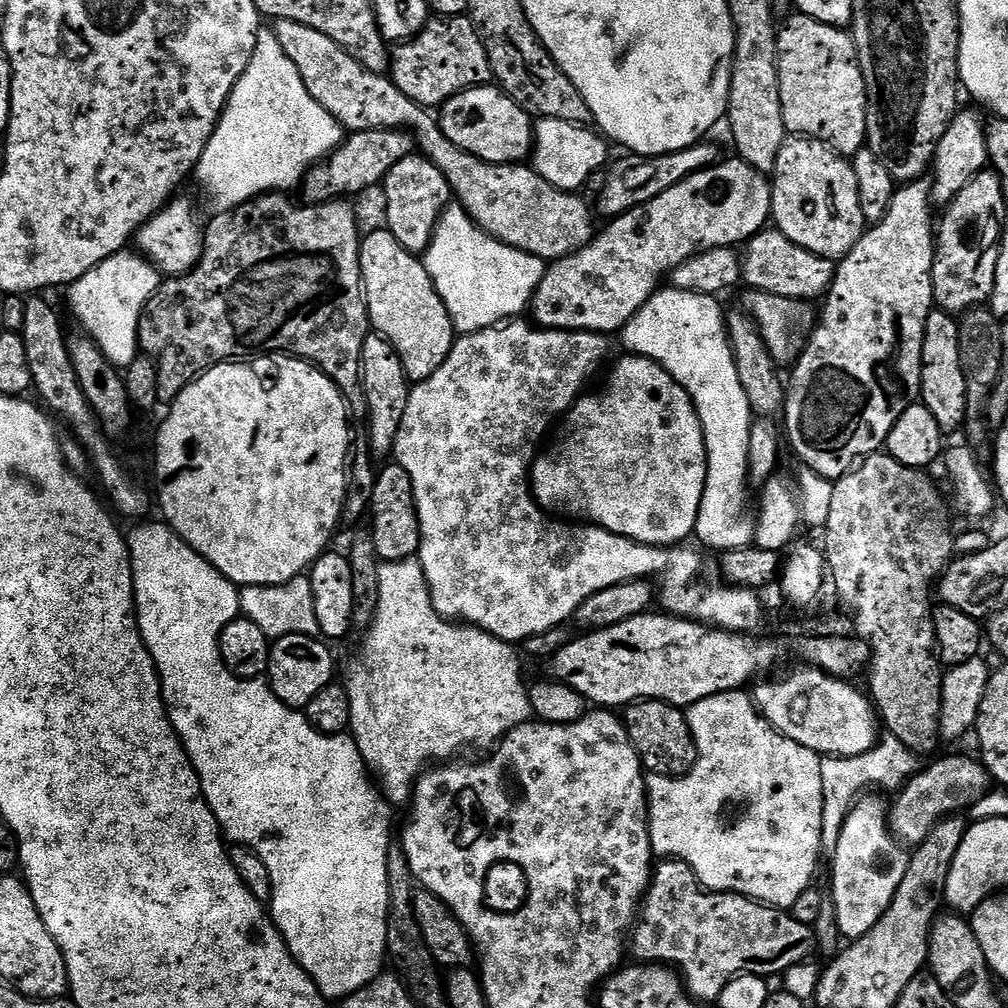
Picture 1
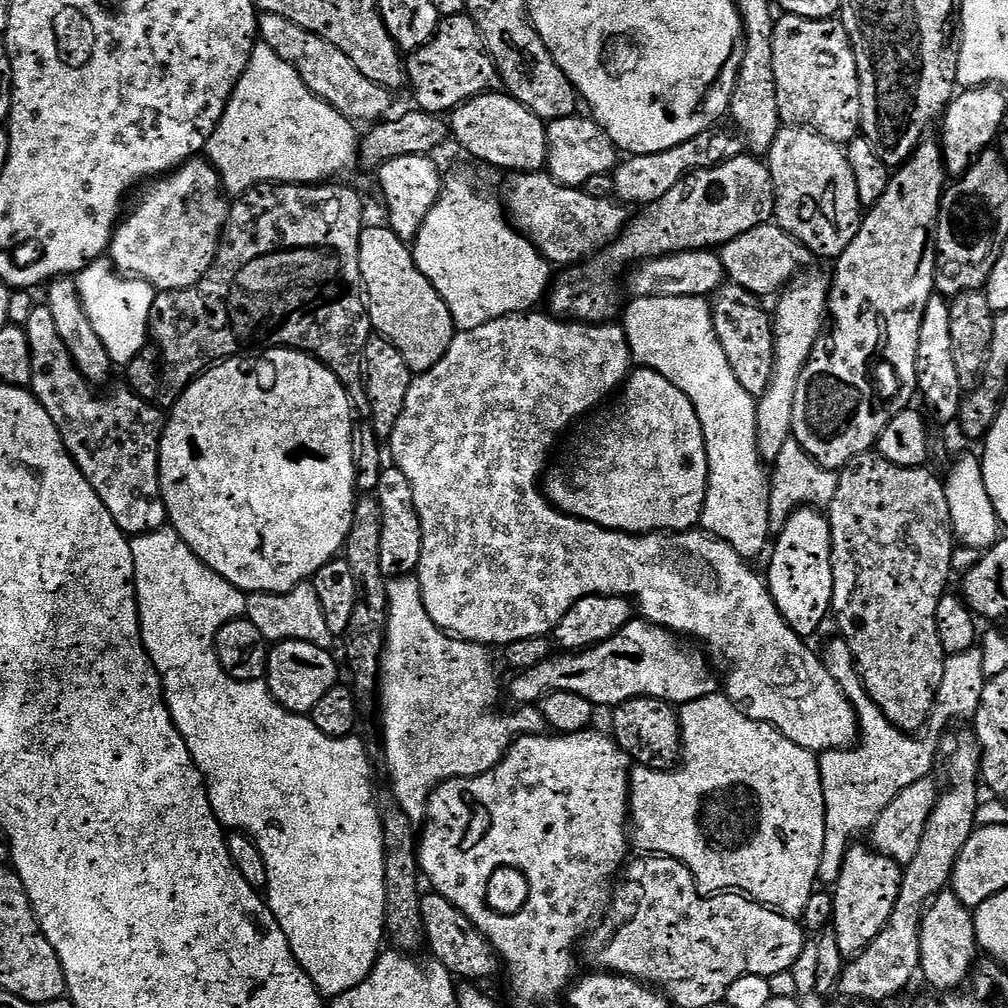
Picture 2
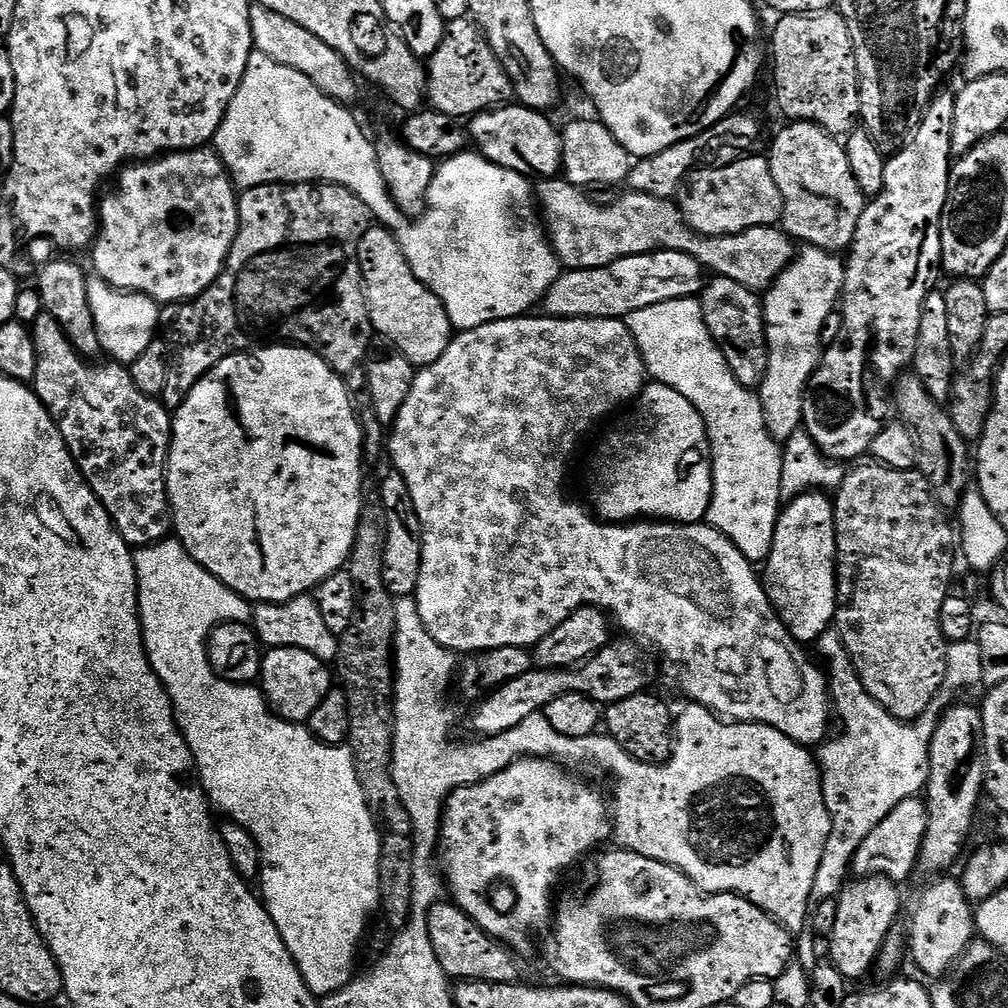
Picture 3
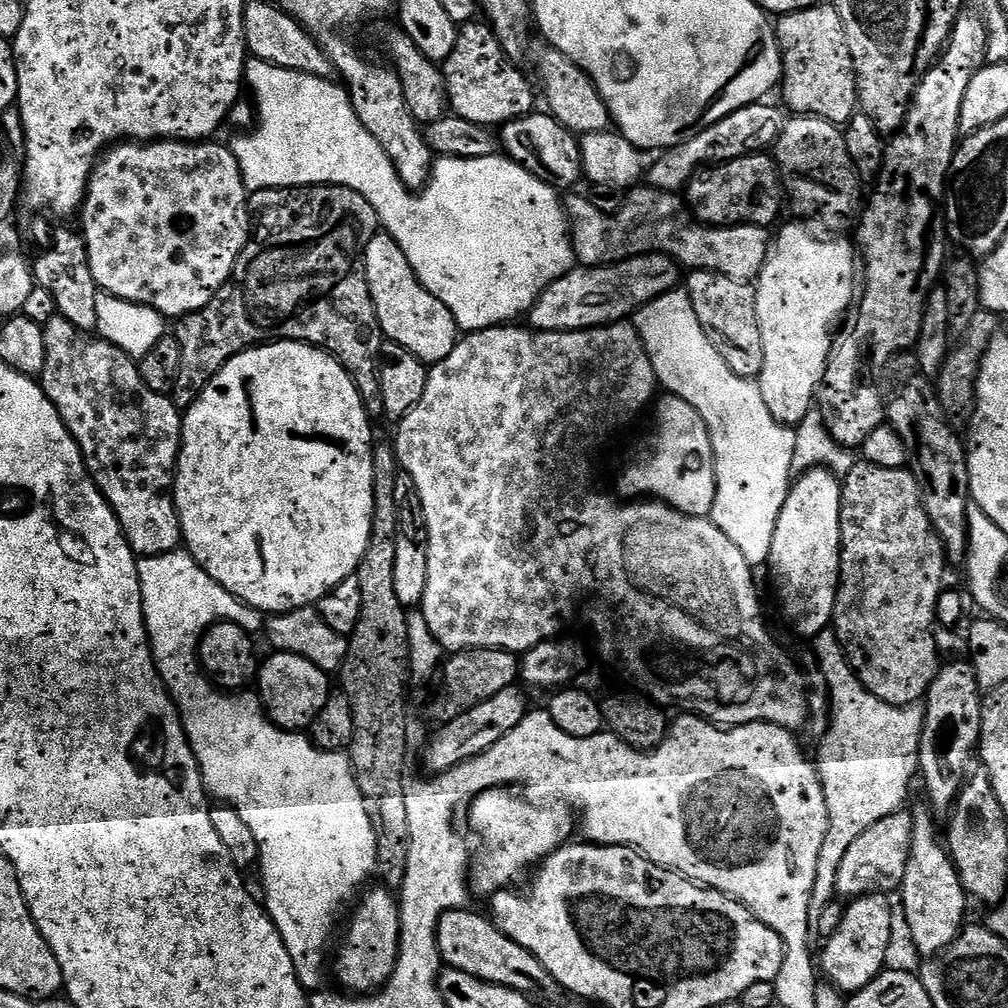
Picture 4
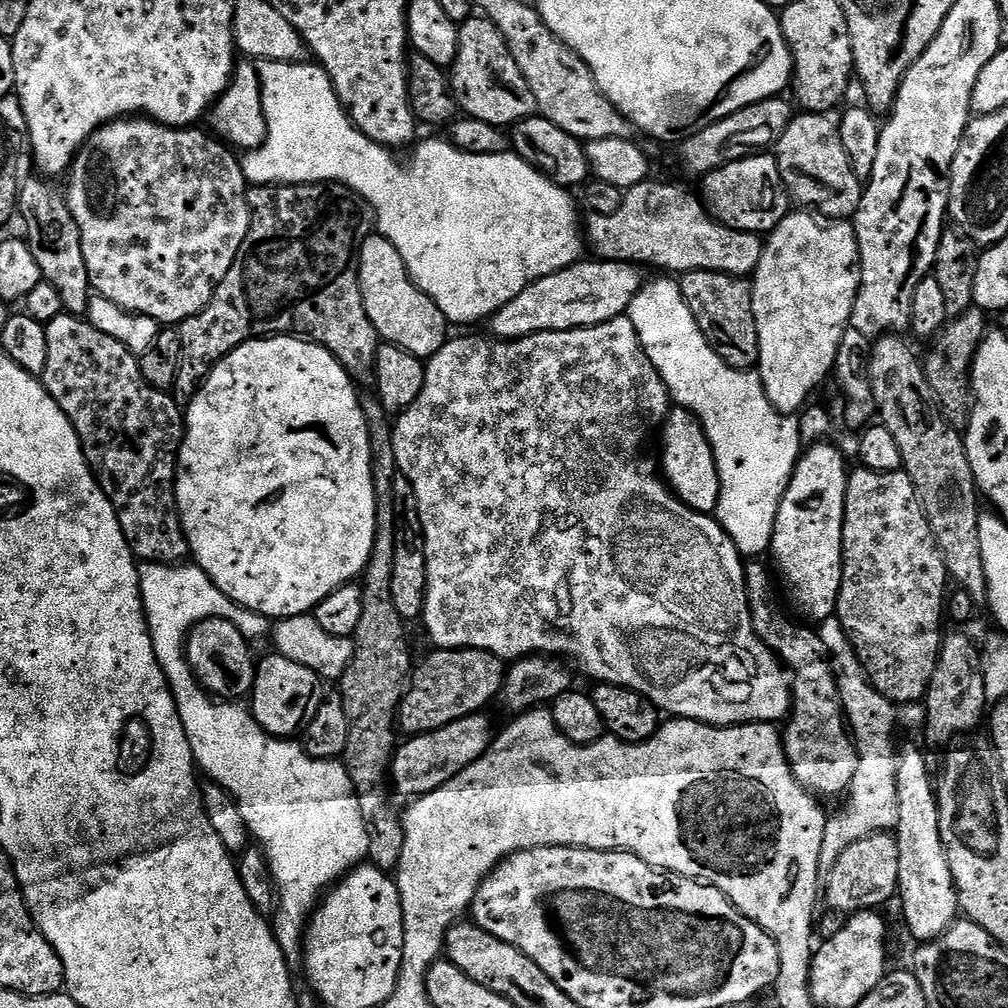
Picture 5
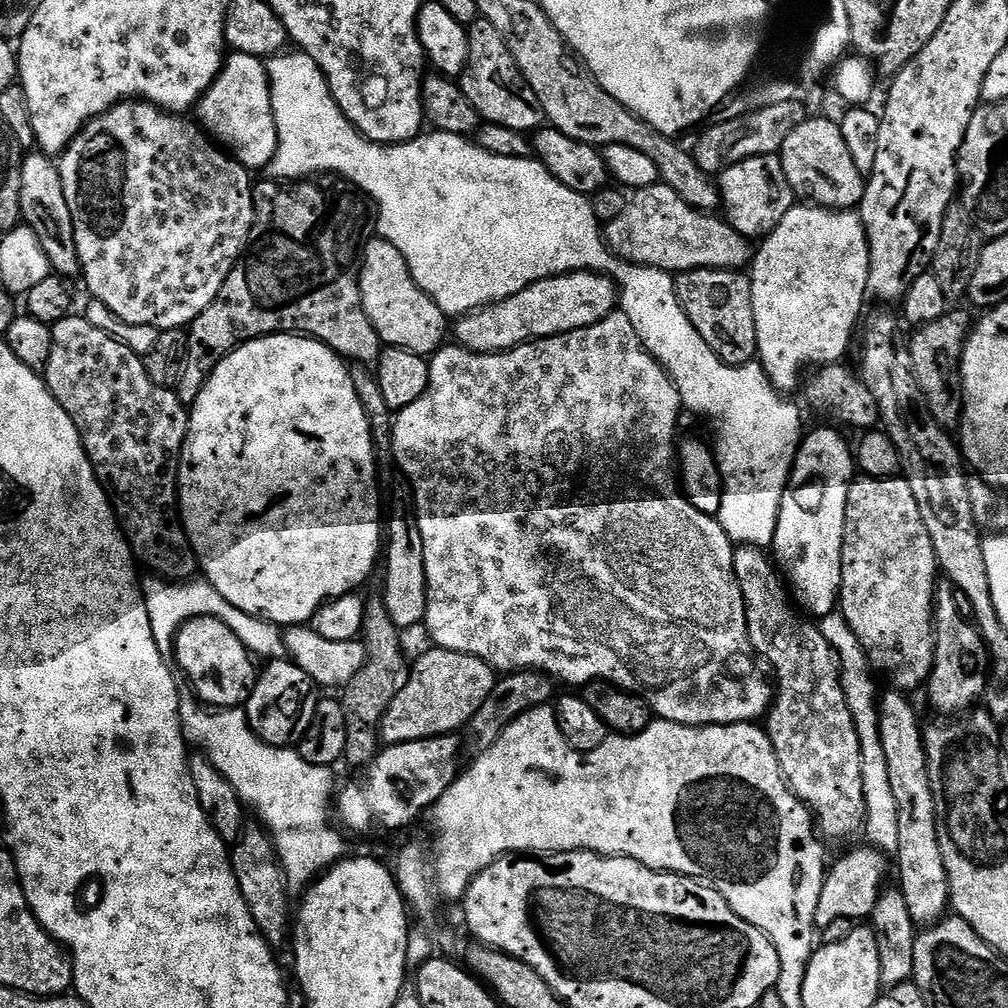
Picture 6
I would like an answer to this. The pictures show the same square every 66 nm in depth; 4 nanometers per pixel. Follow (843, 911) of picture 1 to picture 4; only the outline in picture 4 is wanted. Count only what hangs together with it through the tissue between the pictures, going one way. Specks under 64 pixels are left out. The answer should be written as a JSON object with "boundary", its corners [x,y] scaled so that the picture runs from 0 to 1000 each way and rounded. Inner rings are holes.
{"boundary":[[[873,887],[846,892],[837,902],[835,919],[816,938],[818,969],[837,986],[855,982],[878,963],[877,951],[885,933],[885,901],[877,893],[880,892]]]}

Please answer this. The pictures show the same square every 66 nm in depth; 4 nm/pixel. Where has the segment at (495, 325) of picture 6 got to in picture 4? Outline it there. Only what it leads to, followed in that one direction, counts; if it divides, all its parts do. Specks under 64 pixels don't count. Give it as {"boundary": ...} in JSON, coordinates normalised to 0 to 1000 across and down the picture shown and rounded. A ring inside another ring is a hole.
{"boundary":[[[644,252],[628,254],[625,258],[617,258],[613,262],[604,262],[597,266],[568,265],[558,276],[545,282],[536,294],[527,302],[522,310],[523,320],[529,326],[538,329],[572,329],[578,325],[598,325],[600,321],[619,319],[635,309],[646,298],[653,297],[657,292],[668,289],[677,278],[677,266],[665,254]]]}

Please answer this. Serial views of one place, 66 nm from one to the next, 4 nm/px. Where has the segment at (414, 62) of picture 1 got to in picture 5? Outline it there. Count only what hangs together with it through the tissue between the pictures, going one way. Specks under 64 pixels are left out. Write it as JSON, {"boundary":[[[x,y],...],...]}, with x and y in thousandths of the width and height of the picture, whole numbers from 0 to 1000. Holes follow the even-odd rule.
{"boundary":[[[470,14],[455,25],[455,29],[456,53],[446,68],[446,82],[455,110],[461,116],[469,115],[474,121],[486,121],[499,128],[533,114],[530,92],[507,56],[494,26],[479,14]]]}

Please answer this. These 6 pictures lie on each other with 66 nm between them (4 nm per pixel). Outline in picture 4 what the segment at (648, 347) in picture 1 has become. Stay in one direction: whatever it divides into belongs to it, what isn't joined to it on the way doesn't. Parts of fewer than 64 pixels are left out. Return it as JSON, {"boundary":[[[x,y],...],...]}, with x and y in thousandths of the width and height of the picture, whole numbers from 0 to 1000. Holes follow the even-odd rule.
{"boundary":[[[668,288],[646,298],[630,311],[629,324],[635,330],[639,349],[649,363],[654,384],[660,390],[685,399],[685,403],[696,411],[696,419],[700,419],[710,459],[710,493],[704,513],[706,519],[712,522],[712,526],[716,526],[716,530],[720,530],[720,534],[724,534],[724,538],[728,538],[728,542],[732,542],[732,546],[736,546],[736,554],[740,554],[742,560],[761,561],[766,550],[772,510],[776,510],[776,502],[788,474],[785,458],[789,428],[781,421],[773,421],[764,411],[749,376],[736,375],[728,371],[724,363],[720,363],[720,355],[716,355],[716,351],[708,347],[708,339],[700,335],[700,327],[696,327],[696,319],[692,319],[692,312],[688,312],[688,304],[682,289]]]}

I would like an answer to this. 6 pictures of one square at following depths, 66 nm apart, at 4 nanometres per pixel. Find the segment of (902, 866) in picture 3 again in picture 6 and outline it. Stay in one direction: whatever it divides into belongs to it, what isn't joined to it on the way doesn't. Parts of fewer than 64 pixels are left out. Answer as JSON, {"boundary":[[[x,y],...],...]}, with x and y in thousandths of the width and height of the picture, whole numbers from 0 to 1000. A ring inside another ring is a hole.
{"boundary":[[[856,839],[847,845],[841,845],[829,858],[820,862],[815,887],[812,887],[812,903],[810,904],[810,920],[816,923],[823,915],[831,911],[843,911],[853,915],[864,910],[867,899],[871,895],[878,880],[877,868],[881,865],[878,846],[868,839]]]}

